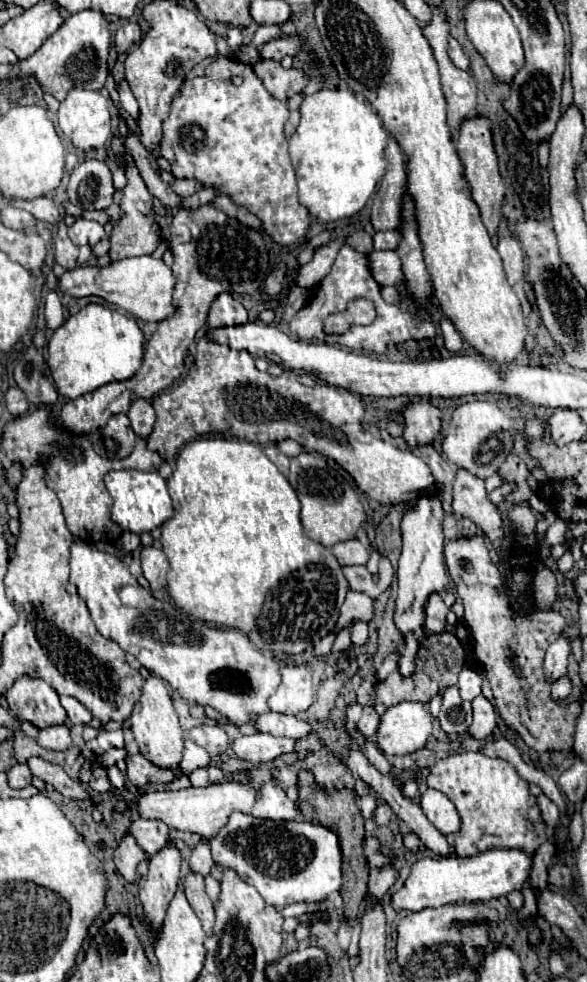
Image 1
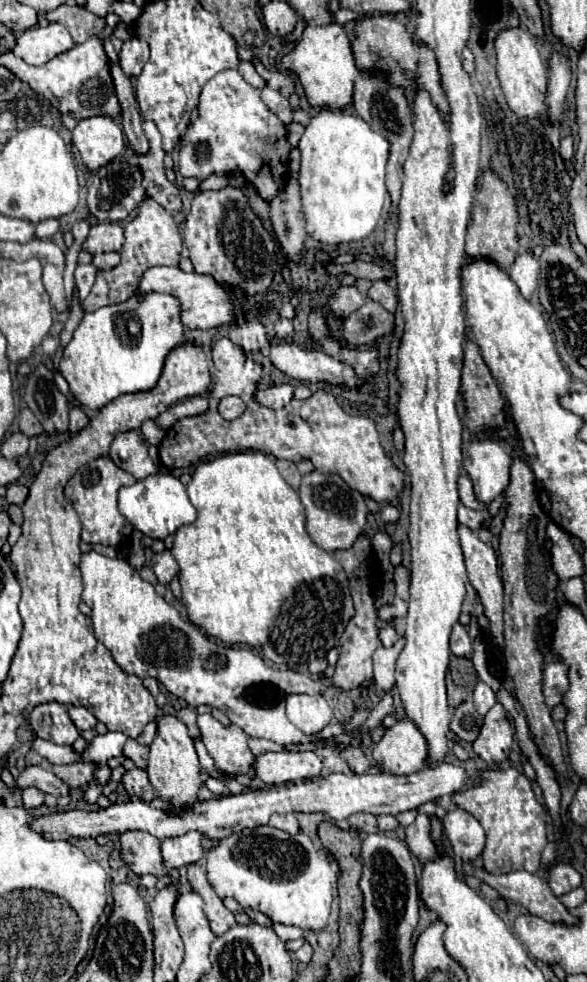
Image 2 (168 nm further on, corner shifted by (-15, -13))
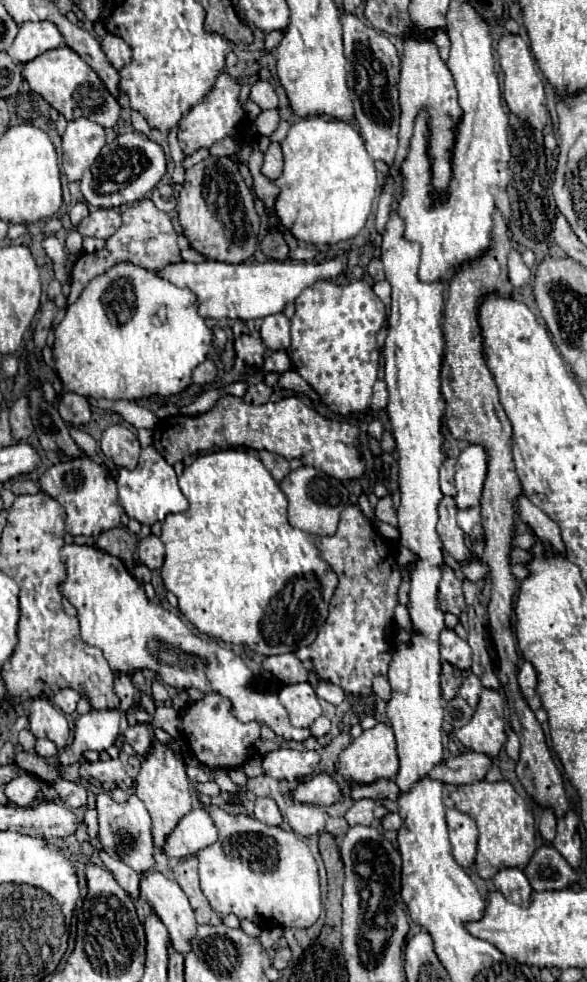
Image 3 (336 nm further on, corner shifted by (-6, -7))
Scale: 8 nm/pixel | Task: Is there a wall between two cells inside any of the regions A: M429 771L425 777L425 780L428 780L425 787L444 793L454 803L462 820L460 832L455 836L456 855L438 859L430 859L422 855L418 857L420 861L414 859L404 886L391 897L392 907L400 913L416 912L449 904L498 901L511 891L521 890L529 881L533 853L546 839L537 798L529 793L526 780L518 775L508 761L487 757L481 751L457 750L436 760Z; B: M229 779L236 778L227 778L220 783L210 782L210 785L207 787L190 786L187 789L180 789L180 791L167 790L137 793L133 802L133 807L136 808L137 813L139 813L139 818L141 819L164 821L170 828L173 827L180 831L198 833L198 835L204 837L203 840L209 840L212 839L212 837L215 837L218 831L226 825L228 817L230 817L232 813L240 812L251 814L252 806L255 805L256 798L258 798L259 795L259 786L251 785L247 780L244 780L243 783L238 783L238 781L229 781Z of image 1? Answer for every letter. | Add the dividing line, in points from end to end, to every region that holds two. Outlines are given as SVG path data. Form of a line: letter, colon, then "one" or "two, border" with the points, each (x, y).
A: two, border (532, 854), (515, 848), (499, 848), (484, 850), (465, 857), (456, 855)
B: one

